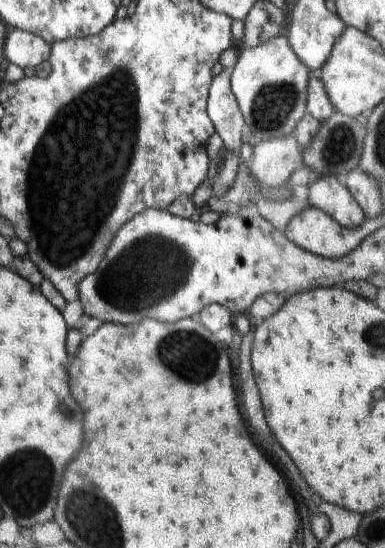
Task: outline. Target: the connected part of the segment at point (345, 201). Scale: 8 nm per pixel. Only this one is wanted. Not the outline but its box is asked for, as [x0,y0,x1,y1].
[308,176,368,231]

